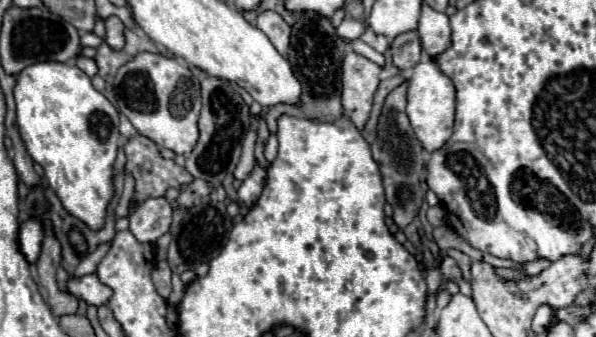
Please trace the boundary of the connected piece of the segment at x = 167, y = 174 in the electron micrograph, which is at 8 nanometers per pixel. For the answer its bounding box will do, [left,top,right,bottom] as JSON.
[125,136,193,204]

